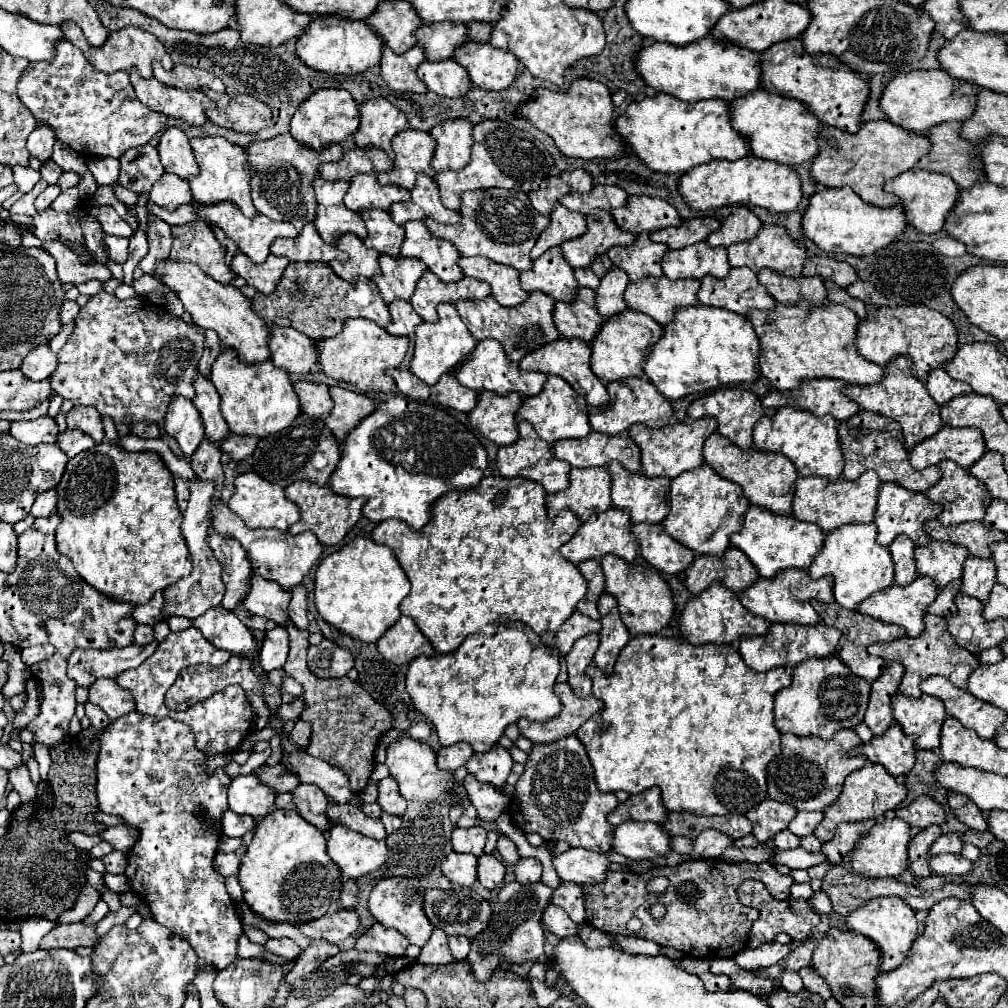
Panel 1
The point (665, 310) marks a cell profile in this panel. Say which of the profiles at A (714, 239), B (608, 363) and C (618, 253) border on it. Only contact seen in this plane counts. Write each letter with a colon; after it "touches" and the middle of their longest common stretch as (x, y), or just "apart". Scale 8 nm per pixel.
A: apart
B: touches (648, 315)
C: touches (647, 277)

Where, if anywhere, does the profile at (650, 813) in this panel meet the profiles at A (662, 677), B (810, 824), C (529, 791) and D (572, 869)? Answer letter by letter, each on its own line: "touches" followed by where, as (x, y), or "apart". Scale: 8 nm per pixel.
A: touches (661, 795)
B: apart
C: touches (608, 813)
D: apart

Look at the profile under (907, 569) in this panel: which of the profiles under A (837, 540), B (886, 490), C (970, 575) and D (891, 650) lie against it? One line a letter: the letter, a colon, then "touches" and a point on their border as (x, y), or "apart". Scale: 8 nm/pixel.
A: touches (893, 564)
B: touches (906, 535)
C: apart
D: apart

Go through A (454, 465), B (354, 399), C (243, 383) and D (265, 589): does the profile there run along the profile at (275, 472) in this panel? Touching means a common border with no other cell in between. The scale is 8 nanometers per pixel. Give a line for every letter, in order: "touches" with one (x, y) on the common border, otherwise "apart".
A: touches (336, 464)
B: touches (331, 431)
C: touches (281, 429)
D: apart

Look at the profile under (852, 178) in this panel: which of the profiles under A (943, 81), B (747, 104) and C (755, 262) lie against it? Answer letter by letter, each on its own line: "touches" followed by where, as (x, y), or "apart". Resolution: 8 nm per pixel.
A: touches (903, 127)
B: touches (817, 144)
C: apart

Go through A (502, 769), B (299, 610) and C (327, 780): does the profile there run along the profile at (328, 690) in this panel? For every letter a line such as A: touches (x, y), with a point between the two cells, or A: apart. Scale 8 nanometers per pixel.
A: apart
B: touches (296, 626)
C: touches (332, 765)

